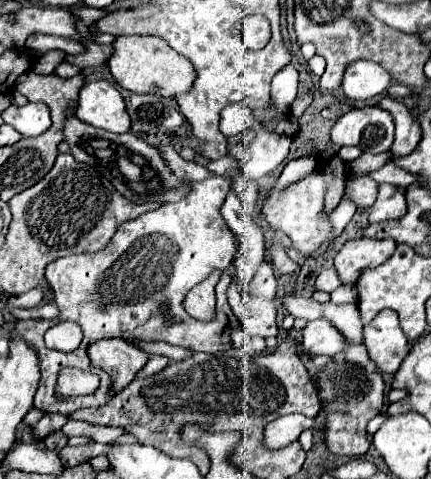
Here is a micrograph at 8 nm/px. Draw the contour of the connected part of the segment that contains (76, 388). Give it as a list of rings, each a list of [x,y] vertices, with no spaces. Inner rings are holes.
[[[66,367],[58,375],[56,381],[56,397],[74,397],[74,395],[90,395],[98,389],[100,377],[92,371]]]

